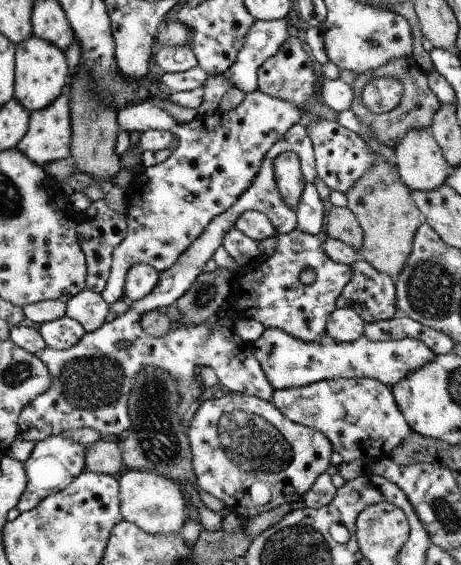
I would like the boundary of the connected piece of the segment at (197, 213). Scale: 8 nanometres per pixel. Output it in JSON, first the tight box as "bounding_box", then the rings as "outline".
{"bounding_box":[101,89,301,304],"outline":[[[261,89],[247,93],[243,102],[227,112],[217,110],[212,115],[198,115],[191,122],[178,123],[168,112],[160,109],[149,101],[131,107],[125,107],[117,114],[118,125],[123,131],[136,129],[159,129],[169,131],[174,136],[181,136],[181,148],[175,147],[170,157],[164,162],[152,167],[143,168],[134,177],[128,188],[129,197],[126,207],[126,221],[128,224],[125,238],[112,252],[112,267],[106,287],[101,296],[109,304],[122,300],[124,296],[125,278],[129,267],[135,263],[150,264],[157,272],[167,271],[183,252],[191,246],[193,240],[207,230],[207,226],[222,212],[239,202],[239,198],[252,186],[256,176],[263,166],[265,155],[273,144],[287,134],[291,122],[300,122],[301,112],[295,103],[283,100]]]}

